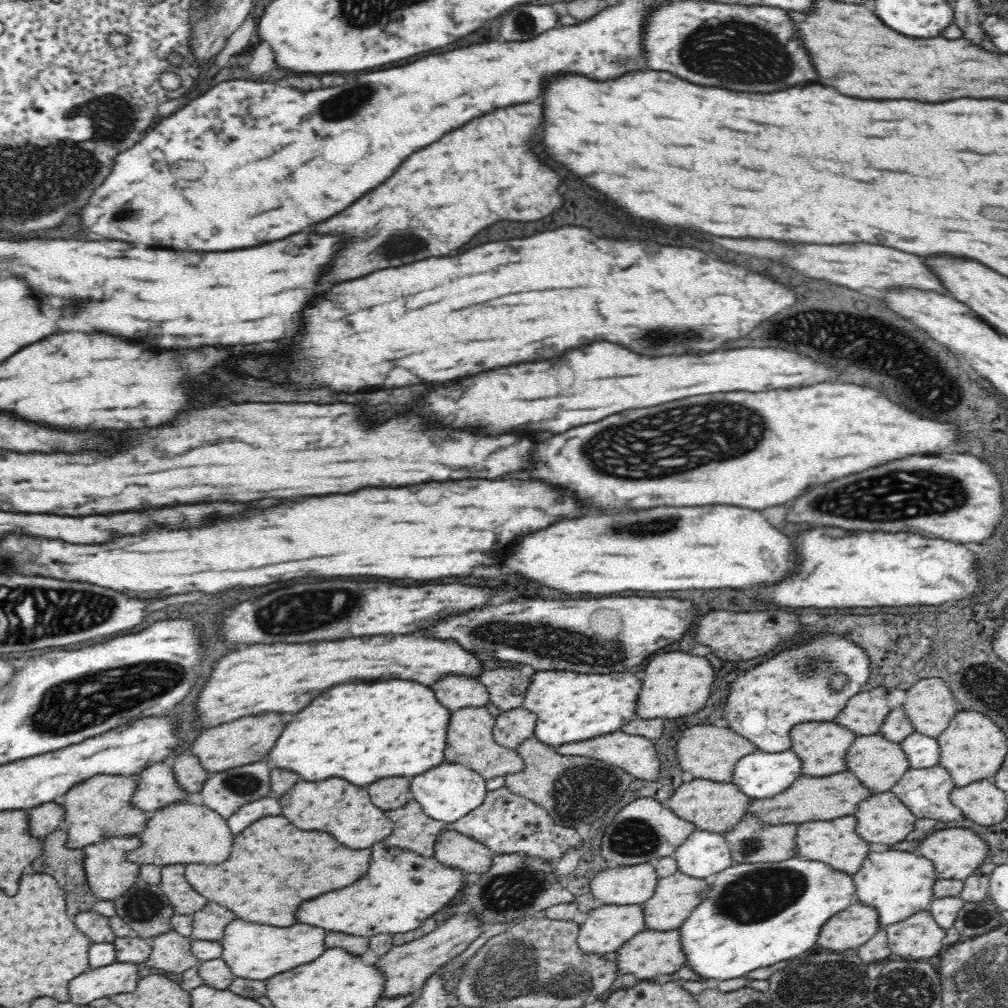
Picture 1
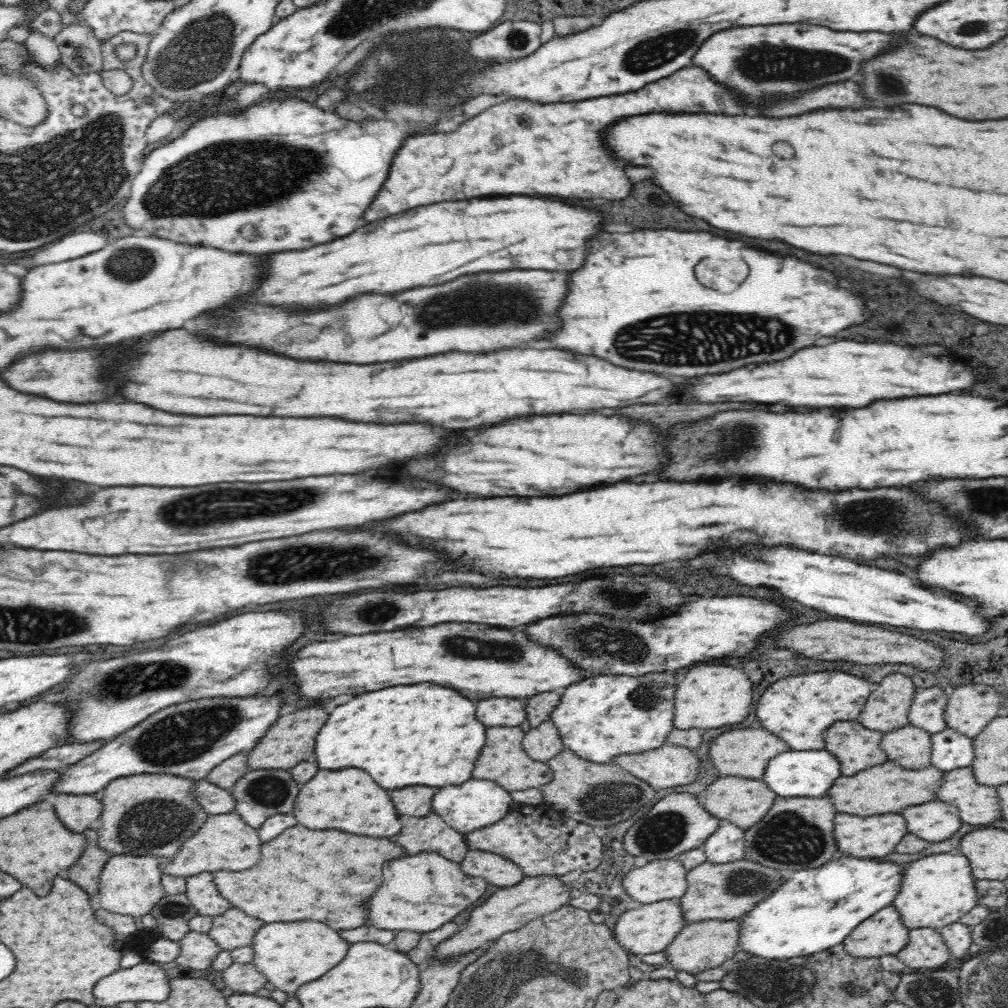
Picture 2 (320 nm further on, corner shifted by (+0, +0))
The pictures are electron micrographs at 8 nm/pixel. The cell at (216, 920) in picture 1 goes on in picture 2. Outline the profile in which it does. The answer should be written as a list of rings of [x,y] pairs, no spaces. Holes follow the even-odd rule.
[[[232,906],[224,914],[215,916],[214,926],[210,929],[209,935],[222,951],[233,951],[240,947],[252,946],[254,935],[265,924]]]

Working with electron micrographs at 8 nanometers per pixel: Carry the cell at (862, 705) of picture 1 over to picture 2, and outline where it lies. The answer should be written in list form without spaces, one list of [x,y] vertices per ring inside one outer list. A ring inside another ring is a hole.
[[[888,674],[881,681],[876,694],[878,694],[878,698],[874,698],[874,694],[870,696],[872,704],[866,706],[866,714],[864,714],[864,718],[860,718],[860,724],[862,726],[866,726],[870,730],[887,733],[910,725],[908,714],[910,714],[916,694],[915,684],[910,678],[906,678],[904,674]]]

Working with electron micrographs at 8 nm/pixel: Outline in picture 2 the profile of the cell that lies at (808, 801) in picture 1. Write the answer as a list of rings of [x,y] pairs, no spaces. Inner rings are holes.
[[[886,761],[881,765],[854,774],[854,776],[842,776],[836,786],[828,792],[828,796],[834,800],[838,813],[860,815],[879,815],[888,813],[901,813],[909,806],[918,806],[925,802],[939,800],[937,790],[944,784],[946,772],[939,770],[934,765],[921,769],[904,768],[894,761]]]

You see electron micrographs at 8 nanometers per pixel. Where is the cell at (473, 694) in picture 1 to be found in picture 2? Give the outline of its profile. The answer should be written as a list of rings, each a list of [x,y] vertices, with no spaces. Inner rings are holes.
[[[491,698],[476,704],[476,716],[484,726],[520,727],[527,719],[528,704],[515,698]]]

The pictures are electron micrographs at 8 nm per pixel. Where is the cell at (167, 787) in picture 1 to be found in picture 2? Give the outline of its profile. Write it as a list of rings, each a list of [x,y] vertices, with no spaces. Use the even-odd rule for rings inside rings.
[[[201,779],[193,790],[193,798],[208,814],[228,814],[236,812],[236,801],[228,789]]]

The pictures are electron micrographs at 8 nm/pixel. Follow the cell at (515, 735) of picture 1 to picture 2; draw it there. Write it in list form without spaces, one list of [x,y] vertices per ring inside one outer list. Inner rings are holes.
[[[551,720],[525,732],[523,747],[530,757],[545,764],[566,749],[559,730]]]

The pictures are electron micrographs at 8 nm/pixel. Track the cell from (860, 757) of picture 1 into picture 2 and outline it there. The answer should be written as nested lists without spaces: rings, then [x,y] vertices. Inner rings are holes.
[[[908,725],[885,733],[882,750],[890,761],[908,769],[921,769],[931,765],[932,734],[923,728]]]

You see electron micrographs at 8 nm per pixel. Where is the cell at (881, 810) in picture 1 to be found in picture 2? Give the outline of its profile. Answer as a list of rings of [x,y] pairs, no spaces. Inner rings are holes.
[[[940,800],[909,806],[901,814],[906,819],[907,830],[929,843],[952,838],[964,823],[957,806]]]

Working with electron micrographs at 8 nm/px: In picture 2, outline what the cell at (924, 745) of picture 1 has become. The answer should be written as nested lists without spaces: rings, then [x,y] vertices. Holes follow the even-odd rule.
[[[946,728],[933,734],[931,764],[939,770],[972,767],[975,759],[973,738],[960,734],[953,728]]]

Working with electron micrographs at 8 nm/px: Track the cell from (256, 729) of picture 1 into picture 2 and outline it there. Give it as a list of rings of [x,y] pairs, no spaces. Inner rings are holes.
[[[304,708],[304,710],[298,710],[294,714],[280,716],[278,722],[268,730],[264,740],[247,753],[248,764],[252,769],[256,770],[274,769],[288,771],[294,768],[298,762],[310,758],[310,754],[314,750],[316,734],[320,732],[320,728],[324,726],[326,720],[328,720],[328,712],[324,708]]]

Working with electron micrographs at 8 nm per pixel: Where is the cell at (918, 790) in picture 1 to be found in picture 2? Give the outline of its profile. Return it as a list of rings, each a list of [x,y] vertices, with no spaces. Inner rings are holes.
[[[973,767],[946,772],[944,784],[937,790],[937,798],[957,806],[962,822],[988,826],[1003,818],[997,787],[980,784]]]

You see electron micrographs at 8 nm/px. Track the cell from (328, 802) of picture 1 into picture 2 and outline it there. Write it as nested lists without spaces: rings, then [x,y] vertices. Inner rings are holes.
[[[346,768],[346,770],[320,770],[308,784],[300,788],[294,806],[296,820],[310,830],[338,828],[350,834],[366,834],[388,838],[400,832],[398,812],[388,796],[388,792],[370,778],[368,772]]]

